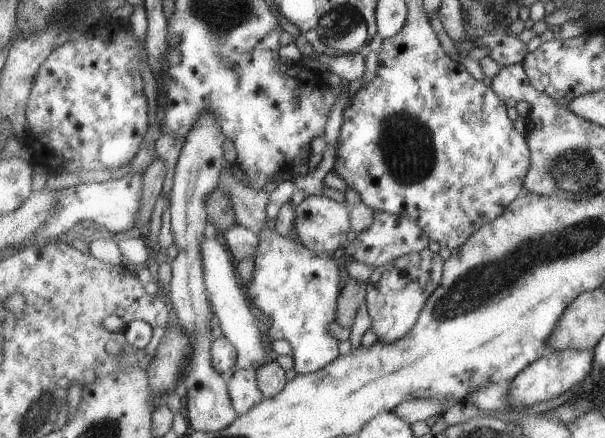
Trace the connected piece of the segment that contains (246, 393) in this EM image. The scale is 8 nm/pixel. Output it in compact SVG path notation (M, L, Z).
M257 368L234 371L229 376L229 381L230 395L239 415L247 414L254 406L264 400L263 391L259 388Z

